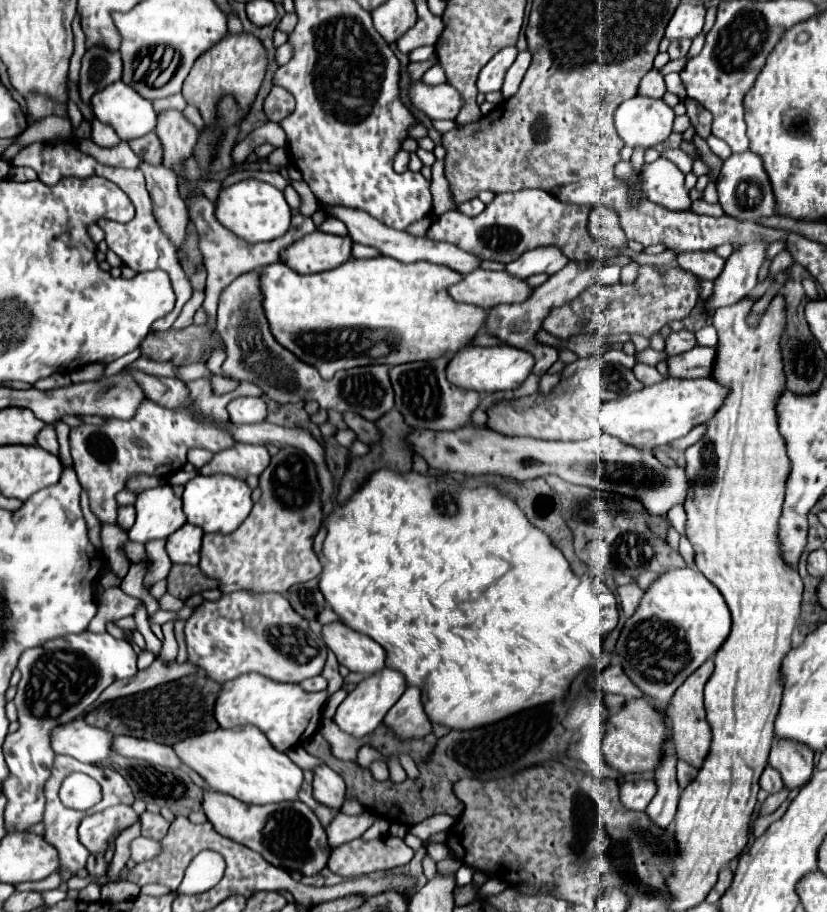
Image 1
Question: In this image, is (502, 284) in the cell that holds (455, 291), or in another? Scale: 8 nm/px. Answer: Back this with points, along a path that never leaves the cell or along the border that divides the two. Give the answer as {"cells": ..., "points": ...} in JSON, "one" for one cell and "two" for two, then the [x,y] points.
{"cells":"one","points":[[478,295]]}

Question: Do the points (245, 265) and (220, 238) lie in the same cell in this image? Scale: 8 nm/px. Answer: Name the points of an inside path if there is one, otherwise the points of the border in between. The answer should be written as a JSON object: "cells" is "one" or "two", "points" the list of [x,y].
{"cells":"one","points":[[235,250]]}

